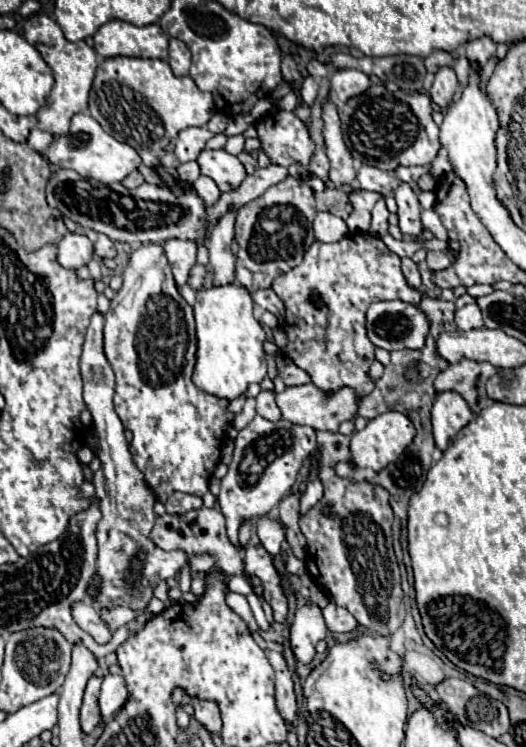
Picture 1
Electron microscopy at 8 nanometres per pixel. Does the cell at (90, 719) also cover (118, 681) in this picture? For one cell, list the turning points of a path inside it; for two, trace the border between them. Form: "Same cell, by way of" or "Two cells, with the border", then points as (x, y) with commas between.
Two cells, with the border (102, 677), (102, 685), (98, 696), (98, 702), (101, 710), (101, 717), (103, 717), (103, 719)

